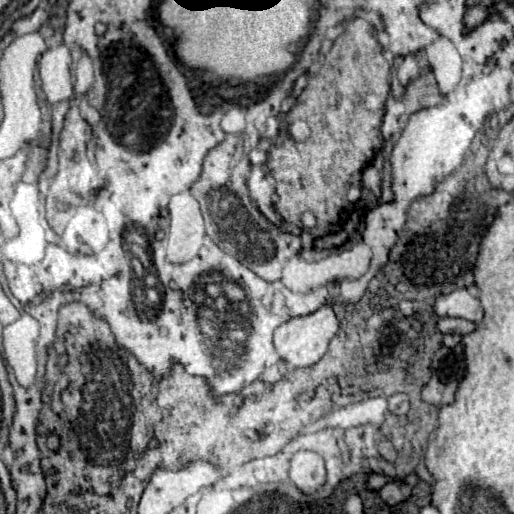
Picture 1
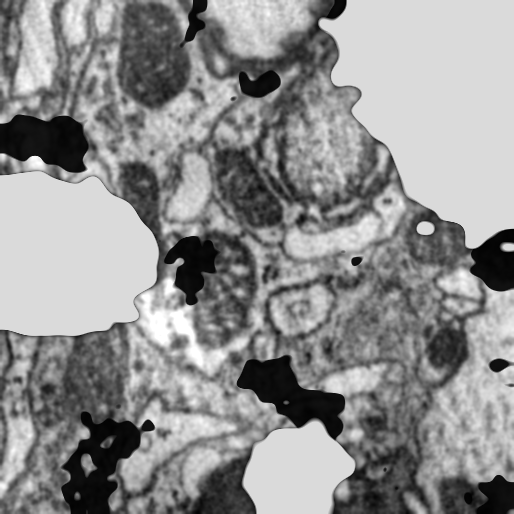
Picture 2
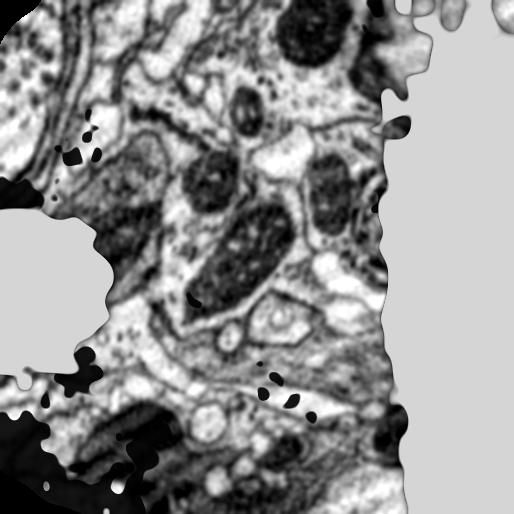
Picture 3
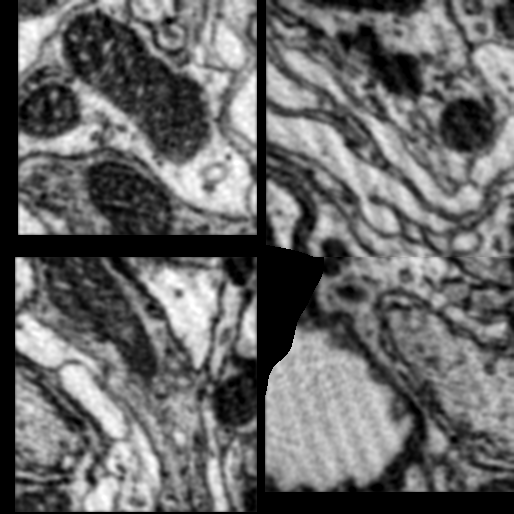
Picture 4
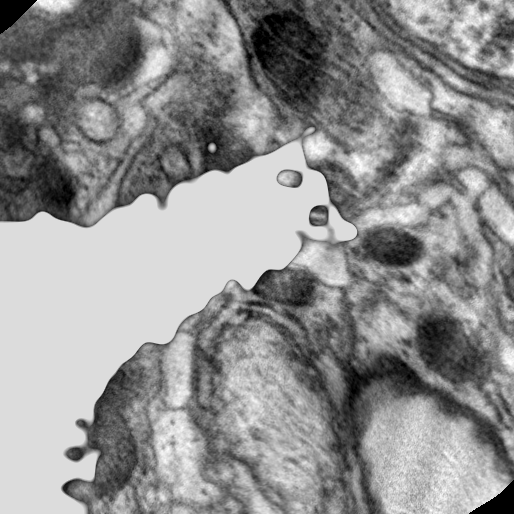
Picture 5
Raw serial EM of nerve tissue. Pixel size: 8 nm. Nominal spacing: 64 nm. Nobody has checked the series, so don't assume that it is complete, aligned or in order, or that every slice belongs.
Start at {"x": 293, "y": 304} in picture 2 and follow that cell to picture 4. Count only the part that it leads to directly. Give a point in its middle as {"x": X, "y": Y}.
{"x": 152, "y": 1}

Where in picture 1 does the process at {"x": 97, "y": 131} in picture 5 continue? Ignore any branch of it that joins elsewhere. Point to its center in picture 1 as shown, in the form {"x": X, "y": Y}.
{"x": 307, "y": 470}

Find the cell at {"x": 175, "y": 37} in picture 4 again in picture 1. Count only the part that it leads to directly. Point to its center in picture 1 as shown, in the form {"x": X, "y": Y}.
{"x": 274, "y": 374}

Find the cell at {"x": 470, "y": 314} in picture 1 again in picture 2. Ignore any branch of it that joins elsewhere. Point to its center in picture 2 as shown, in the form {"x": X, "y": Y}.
{"x": 459, "y": 282}

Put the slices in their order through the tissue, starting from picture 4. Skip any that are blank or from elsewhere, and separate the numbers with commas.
4, 5, 3, 2, 1

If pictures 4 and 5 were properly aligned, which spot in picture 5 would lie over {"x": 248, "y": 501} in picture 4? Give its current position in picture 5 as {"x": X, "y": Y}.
{"x": 71, "y": 207}

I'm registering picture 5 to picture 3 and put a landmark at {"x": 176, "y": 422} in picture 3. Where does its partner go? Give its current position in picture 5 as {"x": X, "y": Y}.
{"x": 113, "y": 90}

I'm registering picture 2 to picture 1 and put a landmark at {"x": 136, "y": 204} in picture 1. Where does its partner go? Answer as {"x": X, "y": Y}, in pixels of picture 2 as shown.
{"x": 143, "y": 156}

